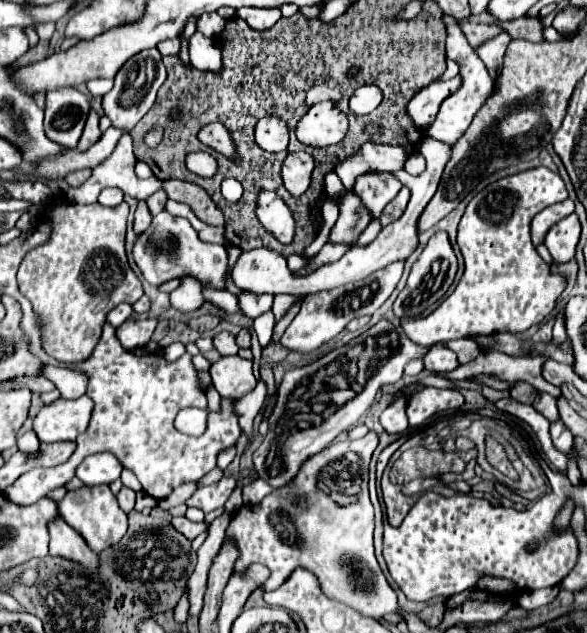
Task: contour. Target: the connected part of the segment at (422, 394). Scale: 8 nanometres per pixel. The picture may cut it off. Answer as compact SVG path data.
M422 388L410 394L408 400L408 420L410 426L416 428L424 424L430 416L442 410L454 410L464 404L464 396L454 390L438 390L438 388Z

